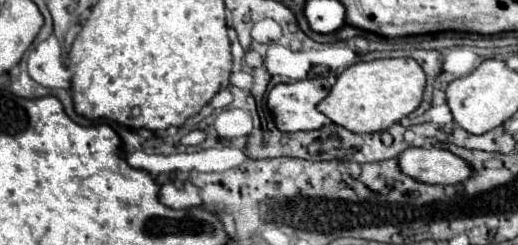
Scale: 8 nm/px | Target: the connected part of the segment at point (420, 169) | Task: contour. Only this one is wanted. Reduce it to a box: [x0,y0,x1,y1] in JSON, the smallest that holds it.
[399,148,473,184]

